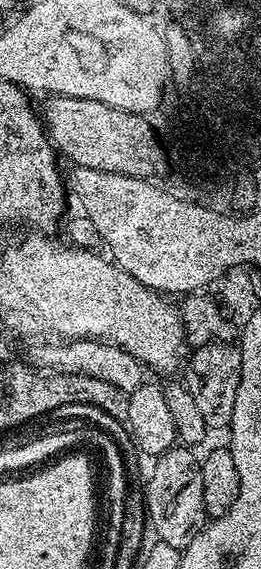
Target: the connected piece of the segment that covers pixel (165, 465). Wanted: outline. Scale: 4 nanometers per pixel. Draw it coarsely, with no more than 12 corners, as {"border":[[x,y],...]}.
{"border":[[191,446],[155,456],[143,488],[159,542],[183,551],[206,526]]}

